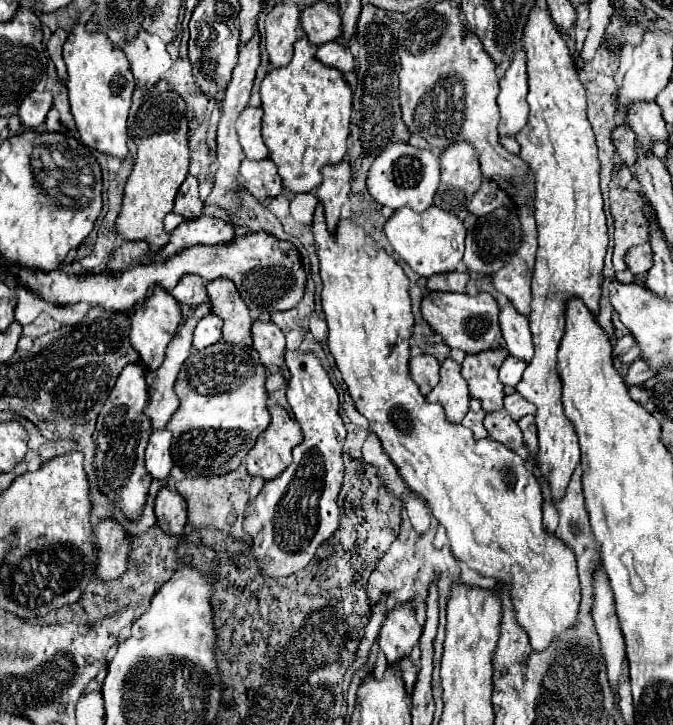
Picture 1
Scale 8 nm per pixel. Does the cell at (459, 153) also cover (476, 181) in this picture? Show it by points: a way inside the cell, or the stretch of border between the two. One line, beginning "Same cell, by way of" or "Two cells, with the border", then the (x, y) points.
Same cell, by way of (465, 167)

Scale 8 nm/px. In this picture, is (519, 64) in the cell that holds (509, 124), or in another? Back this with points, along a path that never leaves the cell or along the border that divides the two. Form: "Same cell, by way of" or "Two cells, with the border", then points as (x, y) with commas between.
Same cell, by way of (511, 79)

